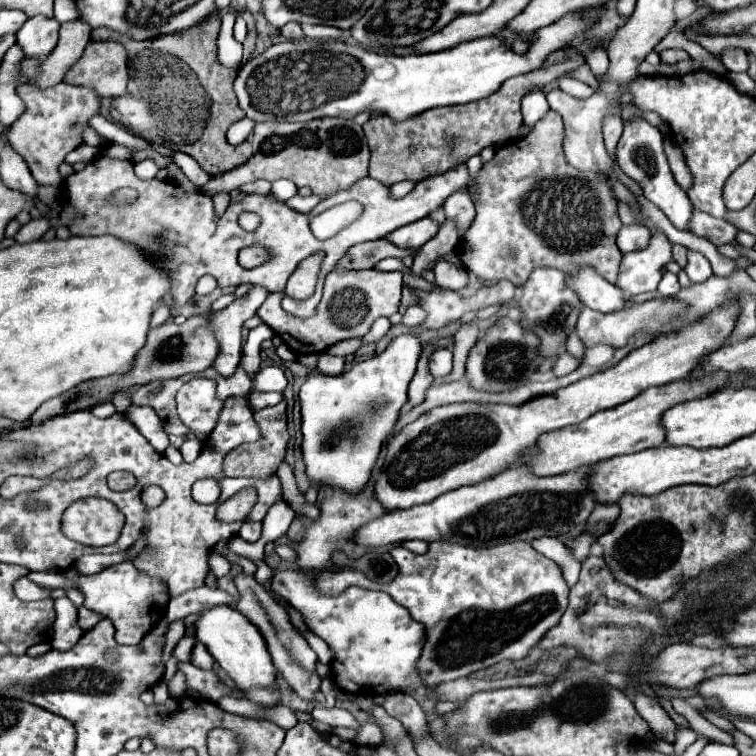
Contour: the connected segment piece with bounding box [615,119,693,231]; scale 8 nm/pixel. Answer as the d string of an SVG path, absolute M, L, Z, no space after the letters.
M631 119L629 123L625 123L625 131L617 143L615 149L617 155L617 165L623 169L623 173L627 177L631 177L633 181L637 181L643 189L643 195L657 205L667 219L681 231L691 231L689 223L691 223L691 215L693 215L693 205L689 203L687 193L683 191L683 187L675 181L669 163L665 159L665 153L661 149L661 133L657 127L649 125L645 119Z

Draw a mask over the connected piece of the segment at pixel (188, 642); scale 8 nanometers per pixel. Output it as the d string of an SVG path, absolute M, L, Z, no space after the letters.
M183 637L183 639L177 643L173 655L175 655L179 661L189 661L189 651L193 649L193 645L195 645L195 639L193 639L193 637Z

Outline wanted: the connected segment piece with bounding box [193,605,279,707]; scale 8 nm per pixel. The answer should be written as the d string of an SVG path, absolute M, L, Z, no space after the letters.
M213 605L199 613L195 625L195 637L203 645L207 645L207 651L213 655L213 659L227 671L227 675L235 681L237 689L245 695L245 699L251 699L259 705L273 707L279 701L279 689L275 685L275 667L271 663L271 655L267 651L263 635L257 631L253 623L249 623L247 617L243 617L237 609L227 605Z

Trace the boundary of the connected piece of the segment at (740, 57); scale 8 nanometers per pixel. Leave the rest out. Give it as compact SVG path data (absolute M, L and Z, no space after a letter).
M729 47L721 53L721 63L729 71L747 71L747 53L743 49Z

